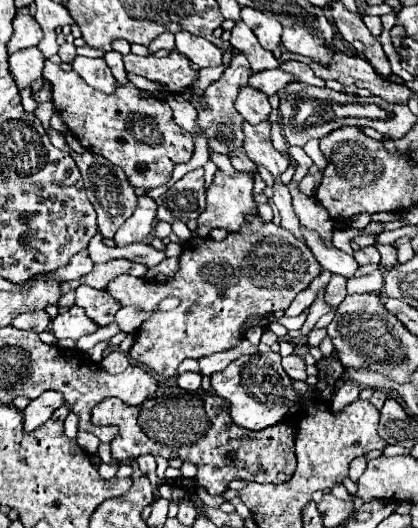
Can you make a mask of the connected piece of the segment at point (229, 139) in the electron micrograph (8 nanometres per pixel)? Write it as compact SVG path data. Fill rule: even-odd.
M238 52L238 56L232 58L232 64L226 68L226 72L222 74L222 78L218 82L212 82L206 92L204 92L204 98L198 98L196 92L192 92L192 104L194 108L198 110L198 124L200 128L204 130L204 134L208 136L208 146L210 150L216 150L216 152L222 152L222 154L228 154L232 150L238 150L242 148L242 142L244 142L244 136L242 136L242 122L244 118L234 110L234 98L238 96L238 90L248 84L248 78L250 78L252 70L248 68L248 62L246 62L246 56L242 56ZM202 100L208 108L202 108Z

